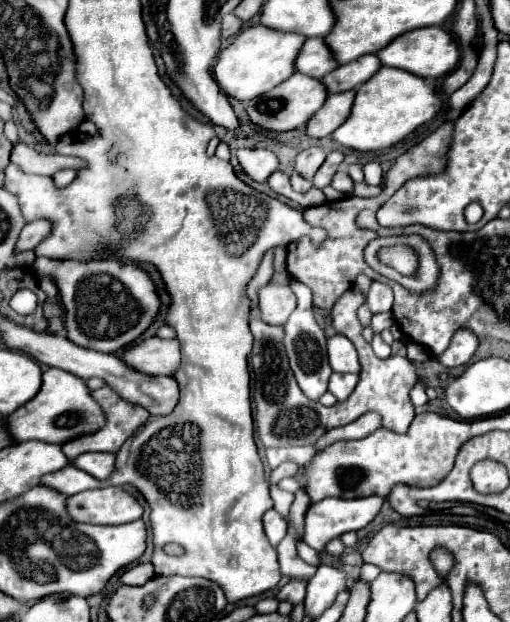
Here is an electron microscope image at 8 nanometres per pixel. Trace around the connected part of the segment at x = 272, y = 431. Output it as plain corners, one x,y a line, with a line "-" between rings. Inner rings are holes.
349,289
336,301
331,312
333,328
352,341
360,355
360,381
354,393
332,407
324,407
320,403
310,401
298,387
294,373
288,367
288,357
282,345
284,327
268,325
262,319
250,319
250,331
254,337
252,347
252,371
254,371
254,403
256,403
256,429
264,447
290,447
290,445
314,445
318,437
334,427
342,427
366,411
382,413
384,427
396,433
404,433
414,419
414,405
410,401
410,389
416,385
416,367
412,361
400,355
390,355
388,359
378,359
364,341
363,327
358,319
357,310
364,301
362,293
357,289

